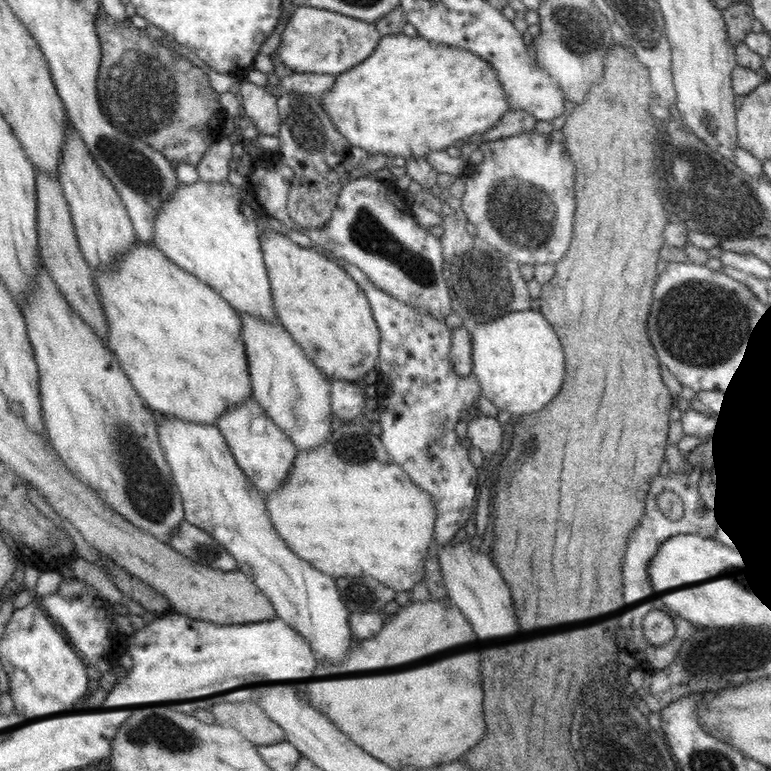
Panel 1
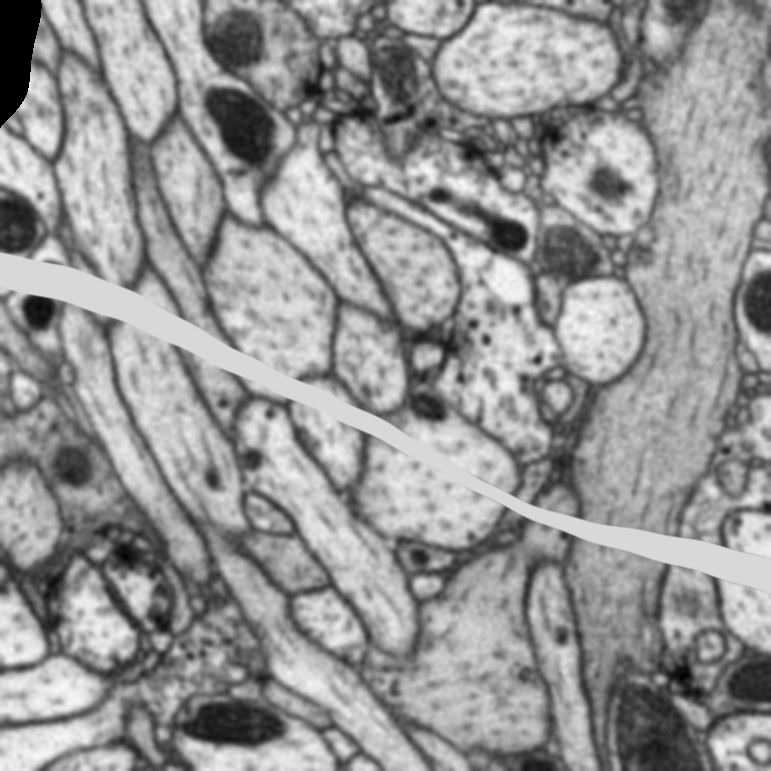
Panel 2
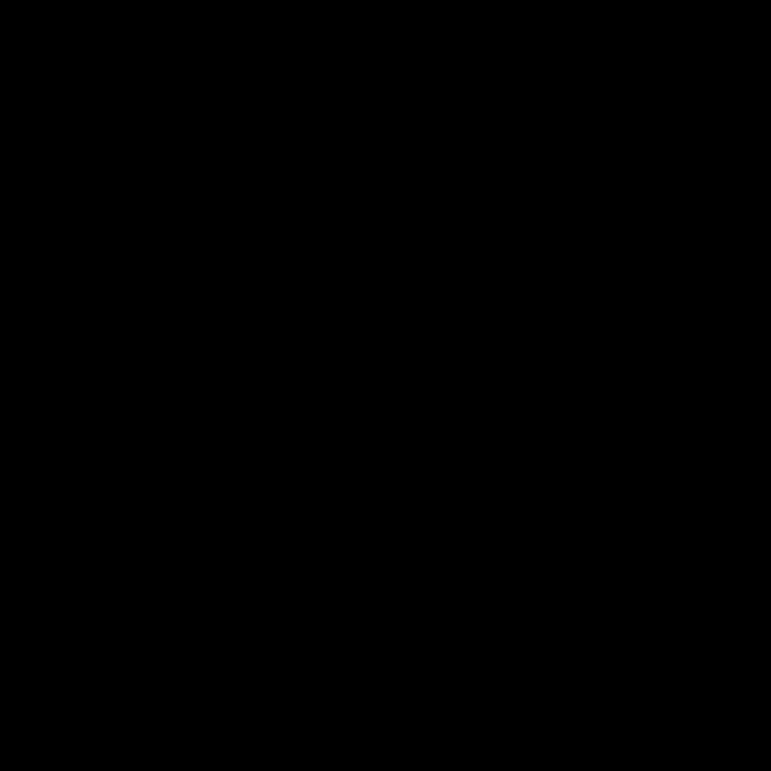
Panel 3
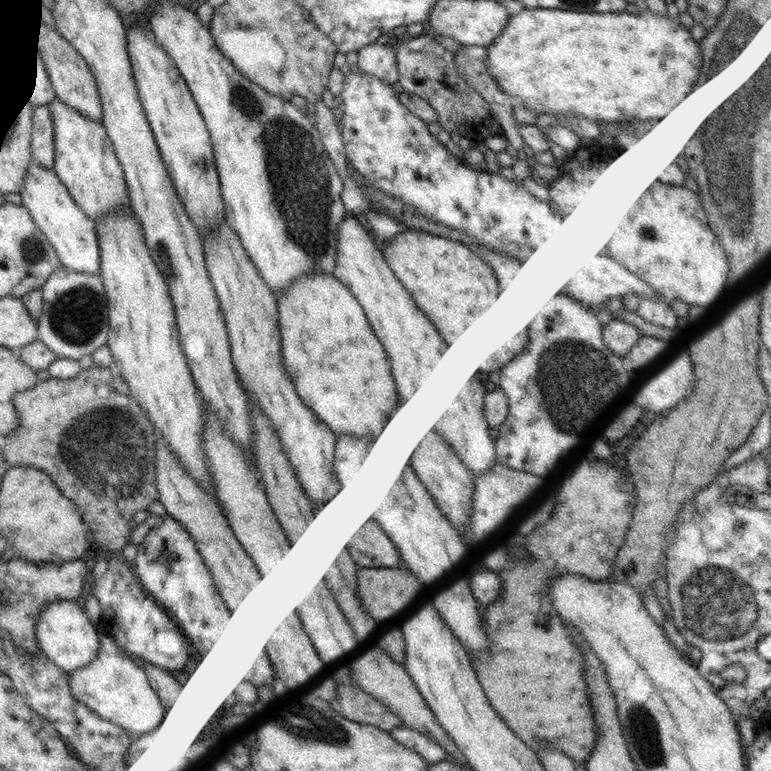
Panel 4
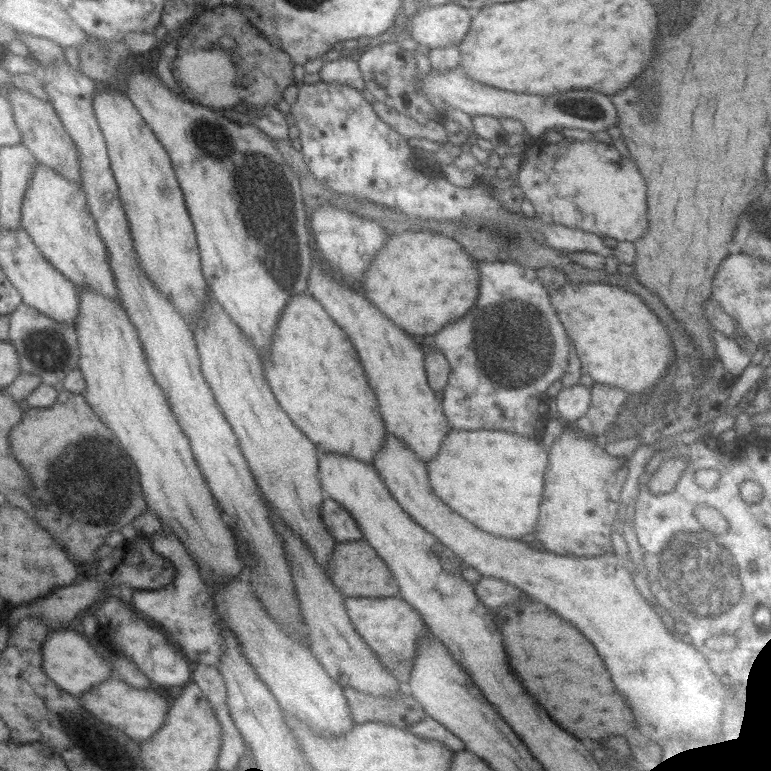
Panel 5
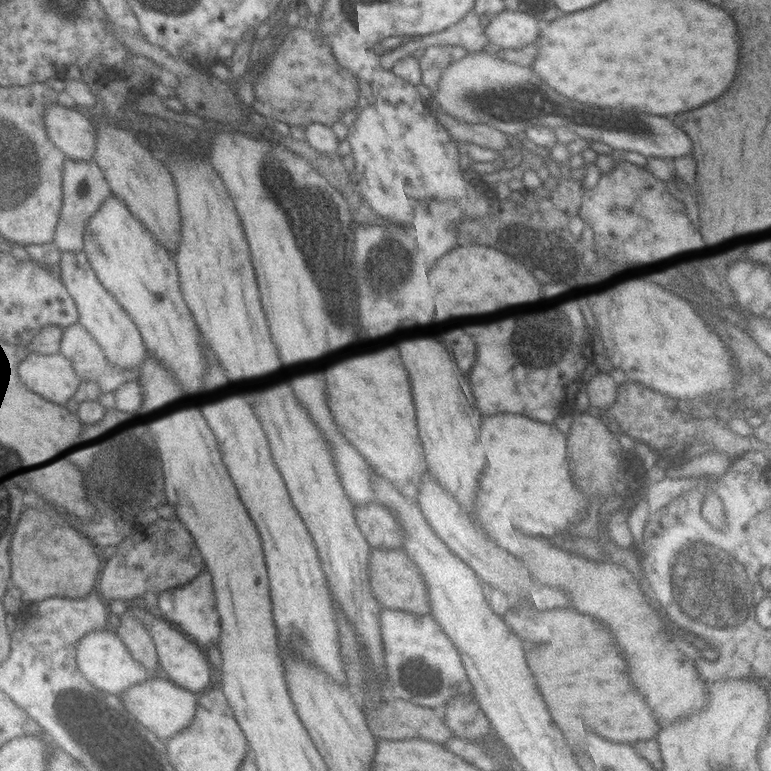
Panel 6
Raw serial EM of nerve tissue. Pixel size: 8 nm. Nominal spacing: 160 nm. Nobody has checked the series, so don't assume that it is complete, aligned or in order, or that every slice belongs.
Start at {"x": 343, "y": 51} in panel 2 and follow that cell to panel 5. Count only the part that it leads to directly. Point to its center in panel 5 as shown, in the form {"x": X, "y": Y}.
{"x": 345, "y": 72}

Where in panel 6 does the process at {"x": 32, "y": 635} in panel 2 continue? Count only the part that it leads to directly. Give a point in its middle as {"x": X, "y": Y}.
{"x": 100, "y": 656}

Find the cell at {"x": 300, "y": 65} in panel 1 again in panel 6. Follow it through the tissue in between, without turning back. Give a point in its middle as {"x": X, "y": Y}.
{"x": 510, "y": 30}

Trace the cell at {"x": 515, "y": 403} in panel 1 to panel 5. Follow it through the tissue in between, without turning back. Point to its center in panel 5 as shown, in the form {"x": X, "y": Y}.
{"x": 619, "y": 341}

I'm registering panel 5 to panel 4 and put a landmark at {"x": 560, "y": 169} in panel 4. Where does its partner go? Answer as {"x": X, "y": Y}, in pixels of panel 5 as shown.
{"x": 512, "y": 155}

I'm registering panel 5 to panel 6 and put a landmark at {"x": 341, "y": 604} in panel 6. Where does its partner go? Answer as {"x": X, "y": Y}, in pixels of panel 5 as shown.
{"x": 322, "y": 597}

